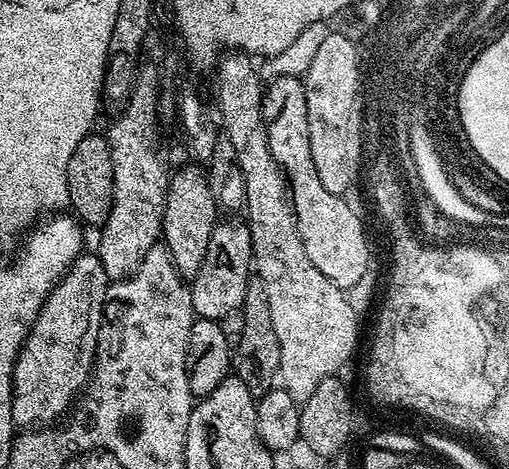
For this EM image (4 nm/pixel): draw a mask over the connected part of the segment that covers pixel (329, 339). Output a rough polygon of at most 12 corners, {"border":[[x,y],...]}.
{"border":[[250,55],[219,76],[222,127],[247,179],[251,253],[307,400],[359,336],[346,293],[301,242],[267,145]]}

